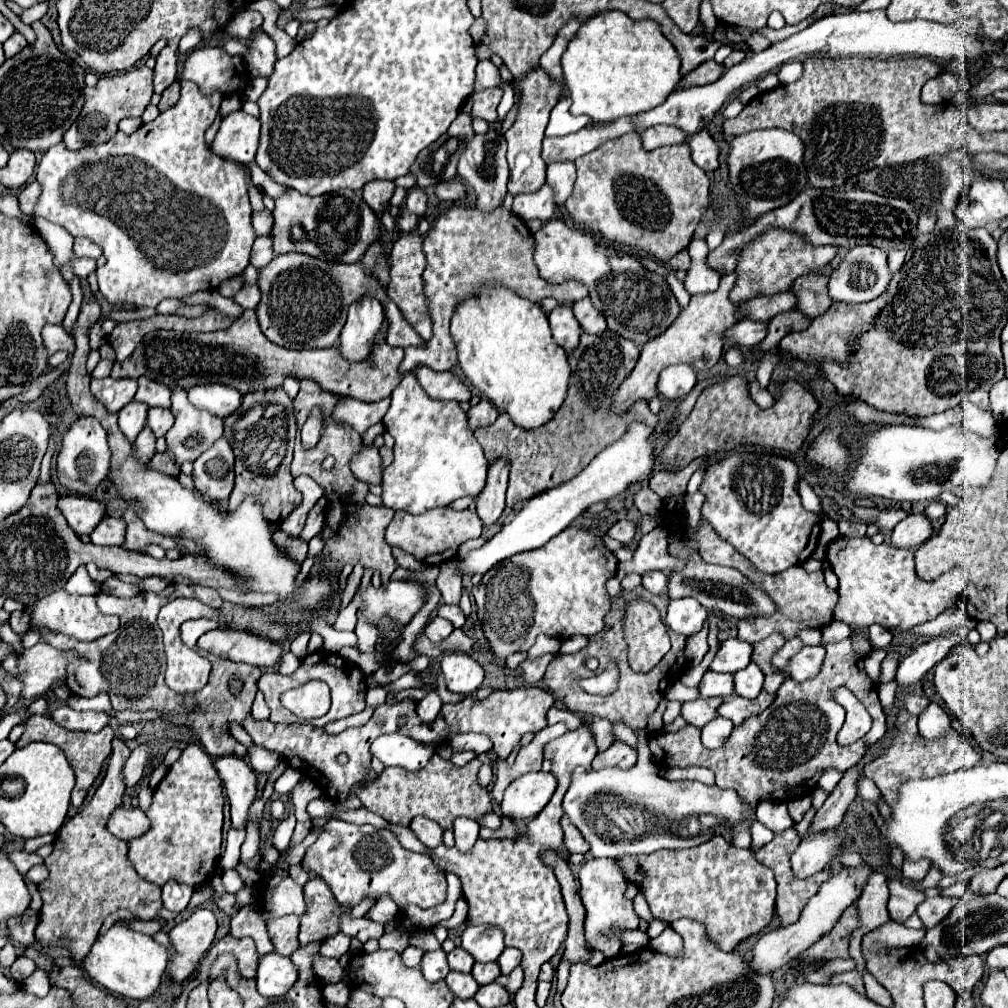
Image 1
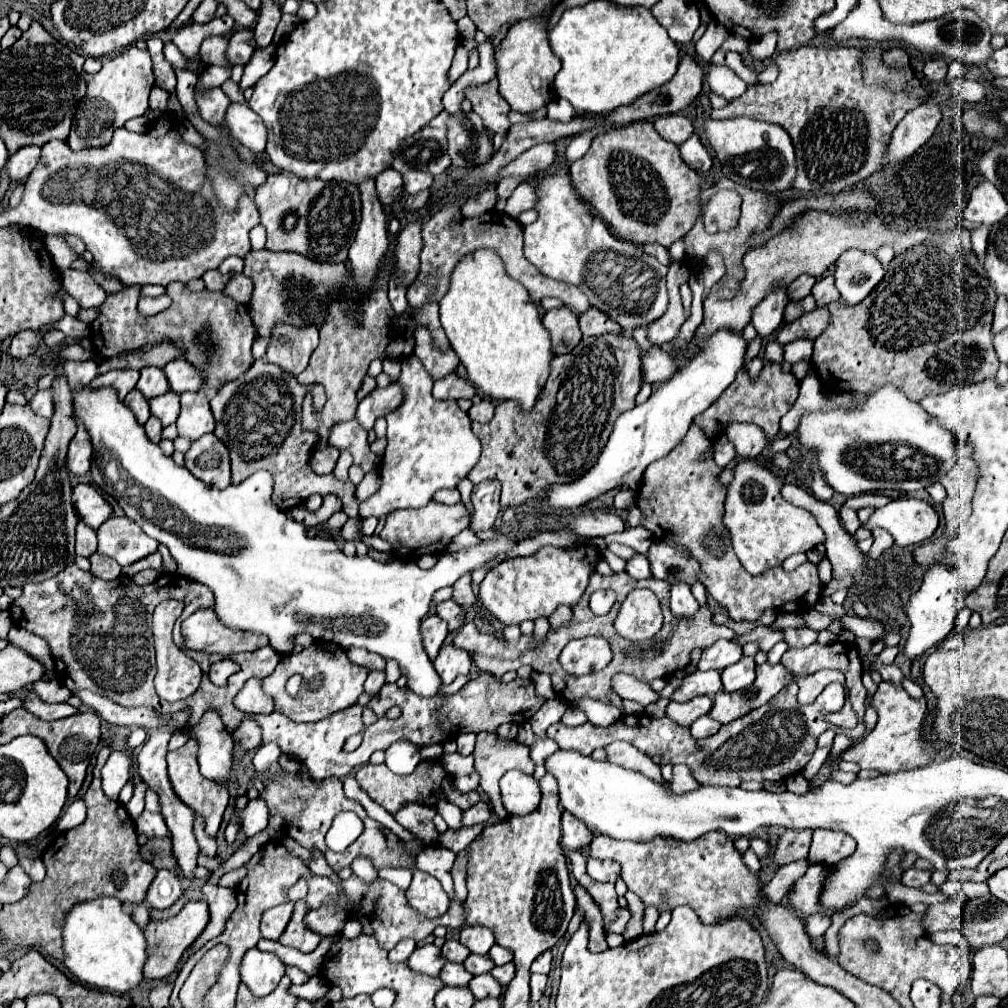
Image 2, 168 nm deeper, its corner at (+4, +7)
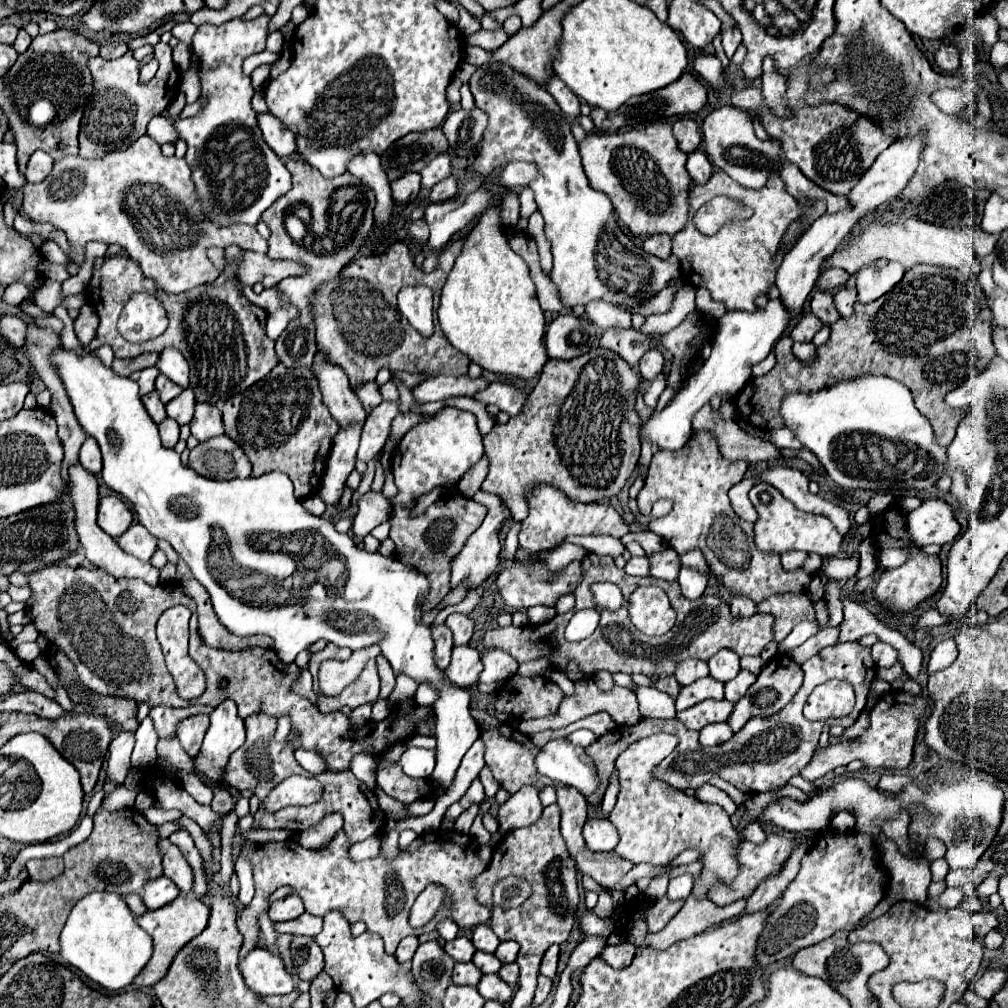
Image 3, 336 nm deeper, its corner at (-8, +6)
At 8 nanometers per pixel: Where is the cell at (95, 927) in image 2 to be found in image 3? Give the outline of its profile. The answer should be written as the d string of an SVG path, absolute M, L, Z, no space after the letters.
M93 892L75 904L61 932L61 956L67 964L81 970L87 978L107 990L131 986L153 954L153 940L137 924L137 918L123 896L111 892Z

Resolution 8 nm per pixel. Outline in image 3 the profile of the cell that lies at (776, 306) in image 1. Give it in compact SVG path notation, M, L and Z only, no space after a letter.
M827 268L827 270L823 270L819 274L815 286L819 290L835 290L835 288L843 286L847 280L849 280L849 274L845 270L841 270L841 268Z

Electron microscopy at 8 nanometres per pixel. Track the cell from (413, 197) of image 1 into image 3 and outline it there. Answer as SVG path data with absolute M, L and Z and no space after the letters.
M439 154L435 160L431 160L431 164L427 164L427 168L423 168L423 172L421 172L421 186L429 190L437 182L445 180L449 174L451 174L449 154Z

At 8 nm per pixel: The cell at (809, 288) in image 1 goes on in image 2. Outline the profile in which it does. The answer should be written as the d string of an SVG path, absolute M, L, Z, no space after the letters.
M831 273L827 277L817 279L817 283L813 287L813 295L817 299L817 307L825 307L825 305L829 305L833 301L839 301L841 295L839 295L839 291L835 287L835 279L833 279Z

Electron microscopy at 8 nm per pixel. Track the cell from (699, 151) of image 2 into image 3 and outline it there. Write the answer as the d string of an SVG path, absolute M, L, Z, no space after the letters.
M695 150L689 154L687 170L689 170L695 184L705 184L713 174L713 164L703 150Z

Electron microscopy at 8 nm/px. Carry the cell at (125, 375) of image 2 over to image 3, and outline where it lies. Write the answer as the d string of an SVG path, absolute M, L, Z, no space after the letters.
M145 368L145 370L133 372L129 378L131 378L131 380L135 380L135 382L139 384L139 392L141 392L141 396L143 396L143 394L147 394L147 392L151 392L151 390L153 390L157 374L159 374L159 370L157 370L157 368Z

